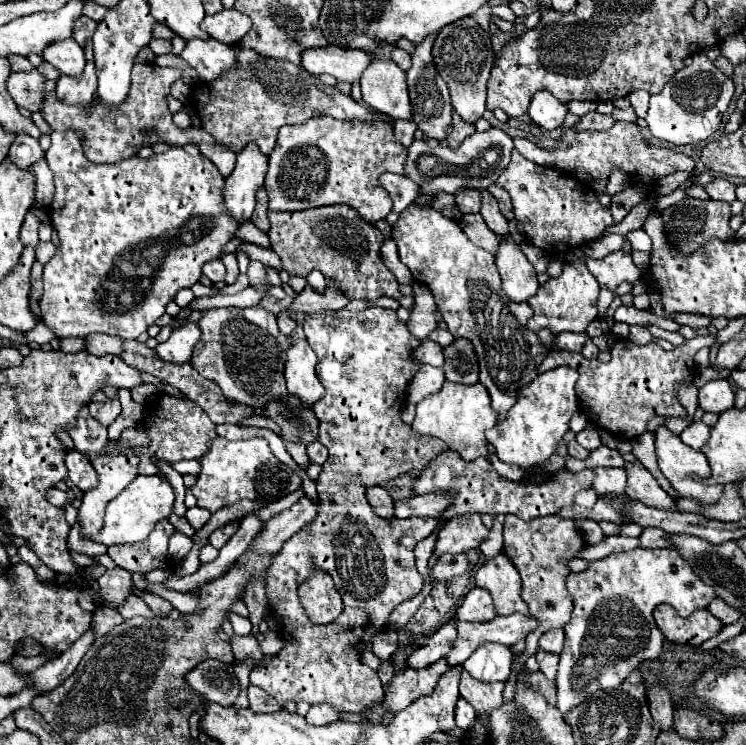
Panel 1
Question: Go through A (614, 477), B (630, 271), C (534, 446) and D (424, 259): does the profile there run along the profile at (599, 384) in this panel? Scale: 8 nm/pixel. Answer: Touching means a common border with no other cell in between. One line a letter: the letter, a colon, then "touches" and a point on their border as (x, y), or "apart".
A: apart
B: apart
C: touches (575, 381)
D: touches (543, 360)

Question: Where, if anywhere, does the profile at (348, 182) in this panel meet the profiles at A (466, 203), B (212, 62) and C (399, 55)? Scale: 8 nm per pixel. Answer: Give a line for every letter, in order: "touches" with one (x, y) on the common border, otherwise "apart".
A: apart
B: apart
C: apart

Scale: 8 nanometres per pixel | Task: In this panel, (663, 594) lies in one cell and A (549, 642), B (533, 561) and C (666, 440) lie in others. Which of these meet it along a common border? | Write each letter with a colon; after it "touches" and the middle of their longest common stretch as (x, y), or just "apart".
A: touches (563, 641)
B: touches (570, 597)
C: apart

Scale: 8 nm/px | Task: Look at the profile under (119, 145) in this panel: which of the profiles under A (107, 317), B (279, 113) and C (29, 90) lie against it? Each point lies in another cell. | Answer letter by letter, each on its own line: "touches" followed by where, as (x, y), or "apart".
A: touches (102, 163)
B: touches (217, 141)
C: touches (42, 102)

